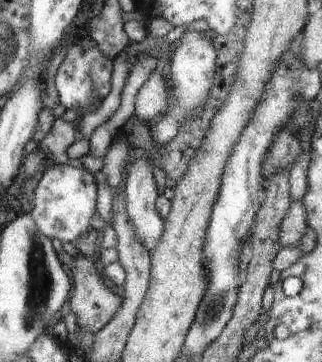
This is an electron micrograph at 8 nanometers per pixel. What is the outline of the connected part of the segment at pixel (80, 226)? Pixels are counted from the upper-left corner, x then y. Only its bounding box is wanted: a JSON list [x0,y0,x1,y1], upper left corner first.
[29,163,97,245]

